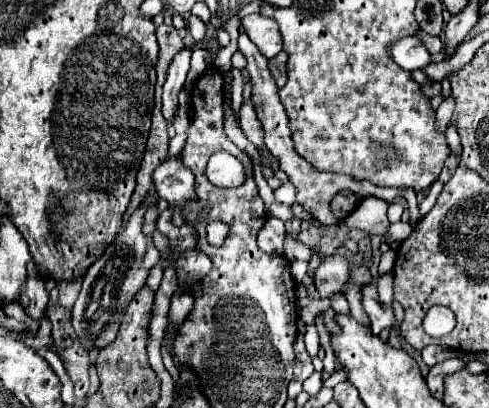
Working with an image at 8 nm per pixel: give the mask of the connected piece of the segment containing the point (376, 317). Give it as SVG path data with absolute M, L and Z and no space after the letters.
M375 281L363 287L363 307L371 319L371 331L373 335L379 335L383 329L393 329L395 327L395 313L391 307L383 307L377 295Z

